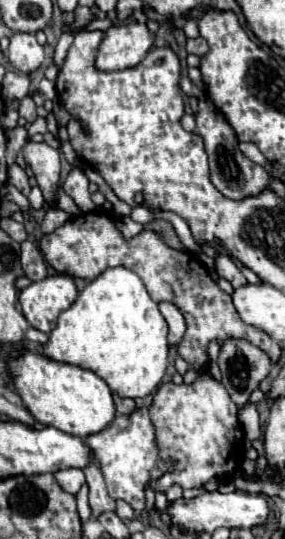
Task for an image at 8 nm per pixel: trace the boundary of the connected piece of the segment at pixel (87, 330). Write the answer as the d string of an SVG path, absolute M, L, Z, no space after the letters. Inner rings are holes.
M111 267L89 281L77 301L59 315L43 353L49 359L93 371L119 397L137 399L151 395L169 367L167 333L167 321L147 295L143 281L127 267Z

